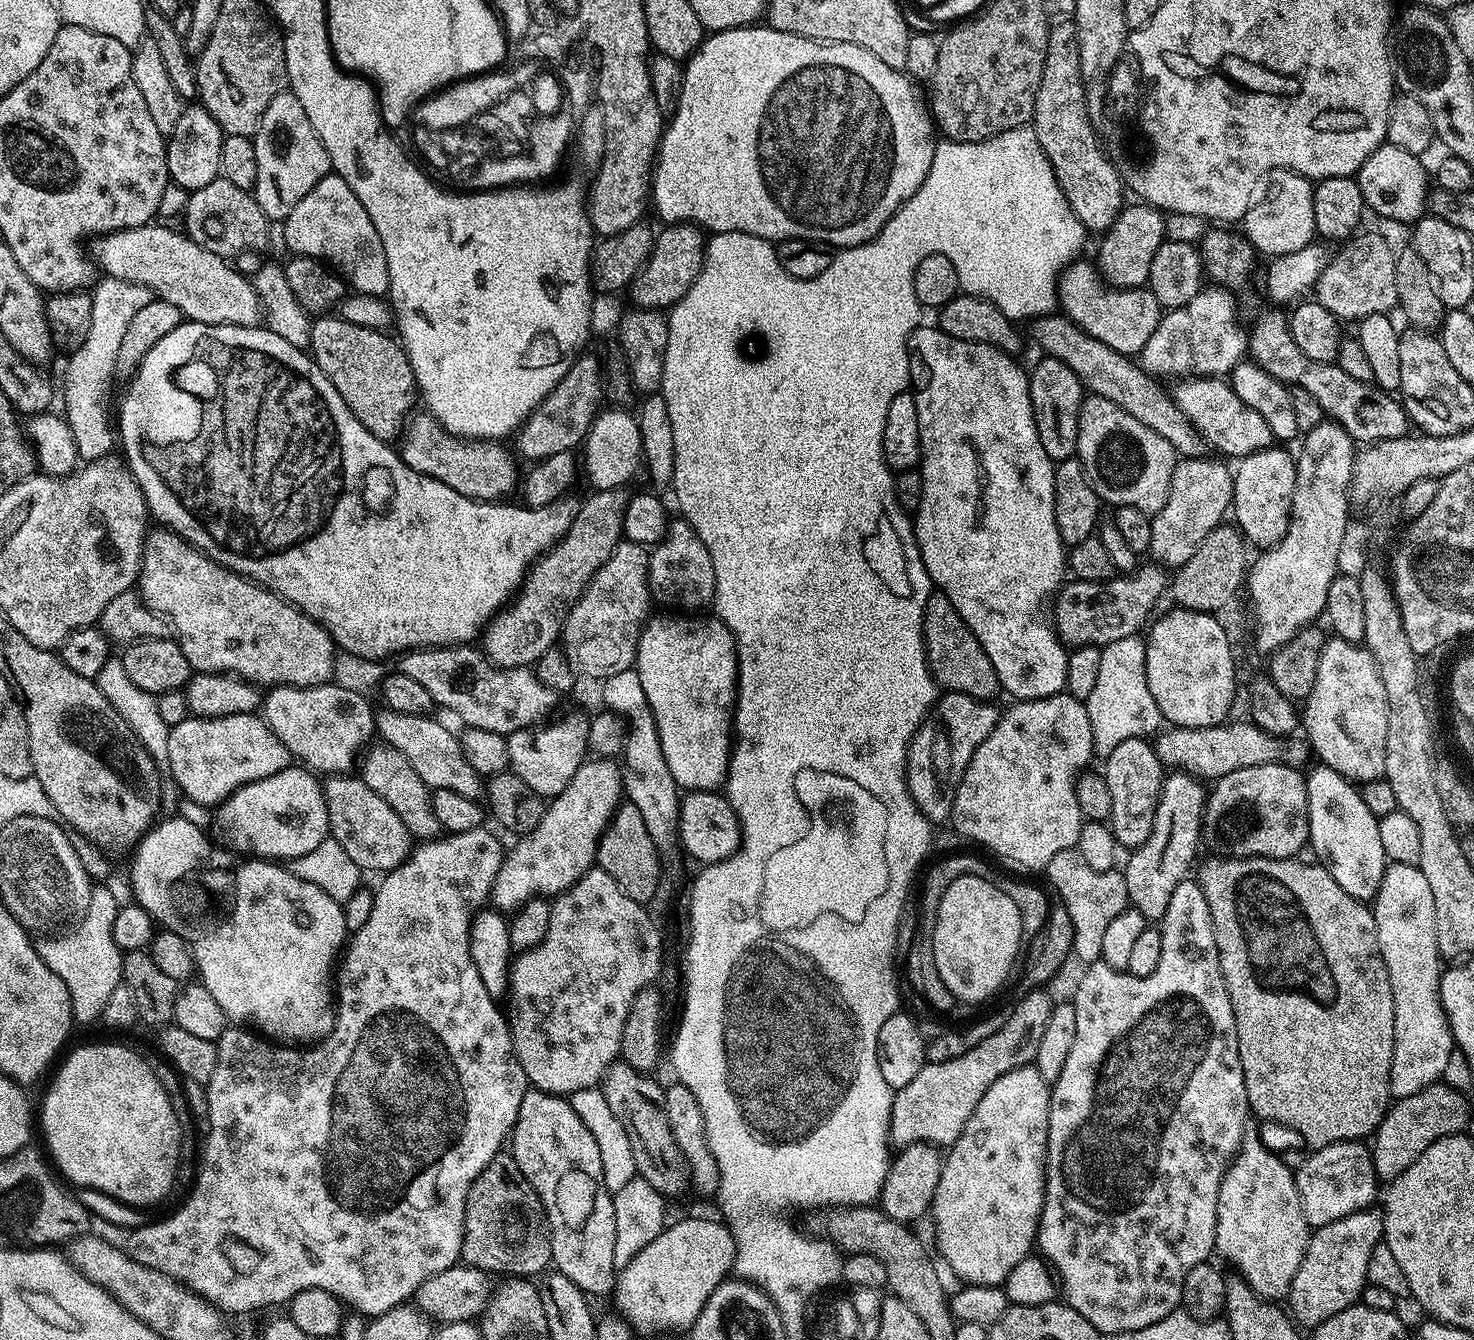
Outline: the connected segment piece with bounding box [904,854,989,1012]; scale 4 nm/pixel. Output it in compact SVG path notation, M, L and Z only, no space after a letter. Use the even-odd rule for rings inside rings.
M952 854L945 855L944 860L940 860L924 876L924 893L920 896L920 925L916 928L916 937L912 940L912 945L908 948L908 957L904 960L904 968L908 971L908 980L912 983L912 988L933 1008L936 1012L948 1012L958 1004L956 995L949 990L946 982L942 982L942 974L938 974L938 966L934 966L934 946L932 945L932 931L936 925L936 915L938 906L942 902L942 894L946 894L946 886L954 882L959 877L956 875L956 868L984 868L989 864L987 859L974 854L970 860L956 860Z

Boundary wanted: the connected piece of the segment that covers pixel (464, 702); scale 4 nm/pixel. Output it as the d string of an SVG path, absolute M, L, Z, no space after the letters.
M467 643L414 648L405 651L396 662L395 671L416 679L430 694L433 705L440 707L441 704L442 707L449 708L454 715L460 716L461 725L478 730L490 730L503 737L523 728L539 725L549 715L547 712L555 706L558 700L558 693L542 686L542 682L531 667L497 668L491 660L485 657L483 651L476 649L475 652Z

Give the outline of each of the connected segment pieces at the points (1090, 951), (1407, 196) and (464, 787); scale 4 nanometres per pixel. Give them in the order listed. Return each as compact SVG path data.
M1075 850L1059 852L1050 858L1046 869L1046 877L1052 883L1051 891L1057 892L1059 903L1066 906L1070 914L1070 922L1074 922L1074 946L1072 951L1075 959L1081 960L1081 965L1087 966L1097 963L1102 954L1102 933L1106 926L1110 926L1113 918L1118 918L1124 908L1129 907L1126 894L1124 873L1120 870L1099 872L1093 870L1089 864Z
M1387 142L1379 144L1362 162L1355 179L1360 183L1362 198L1369 209L1372 208L1380 216L1388 220L1401 220L1405 226L1411 226L1425 215L1430 191L1430 172L1424 169L1425 161L1419 156L1410 154L1410 150L1402 150L1402 146L1394 146Z
M385 711L383 715L384 725L380 728L379 739L402 750L402 754L406 754L410 766L414 766L414 774L422 778L422 782L429 790L437 788L454 790L456 794L462 794L462 798L470 798L474 801L481 799L482 778L474 770L474 766L466 762L455 731L452 733L446 725L432 720L431 715L411 716L389 711Z

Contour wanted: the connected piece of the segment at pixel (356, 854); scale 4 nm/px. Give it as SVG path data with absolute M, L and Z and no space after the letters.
M329 775L322 784L331 839L336 840L365 873L394 871L407 860L414 844L413 837L409 836L406 826L402 826L402 818L398 818L398 814L394 814L394 810L390 810L359 775L344 775Z

